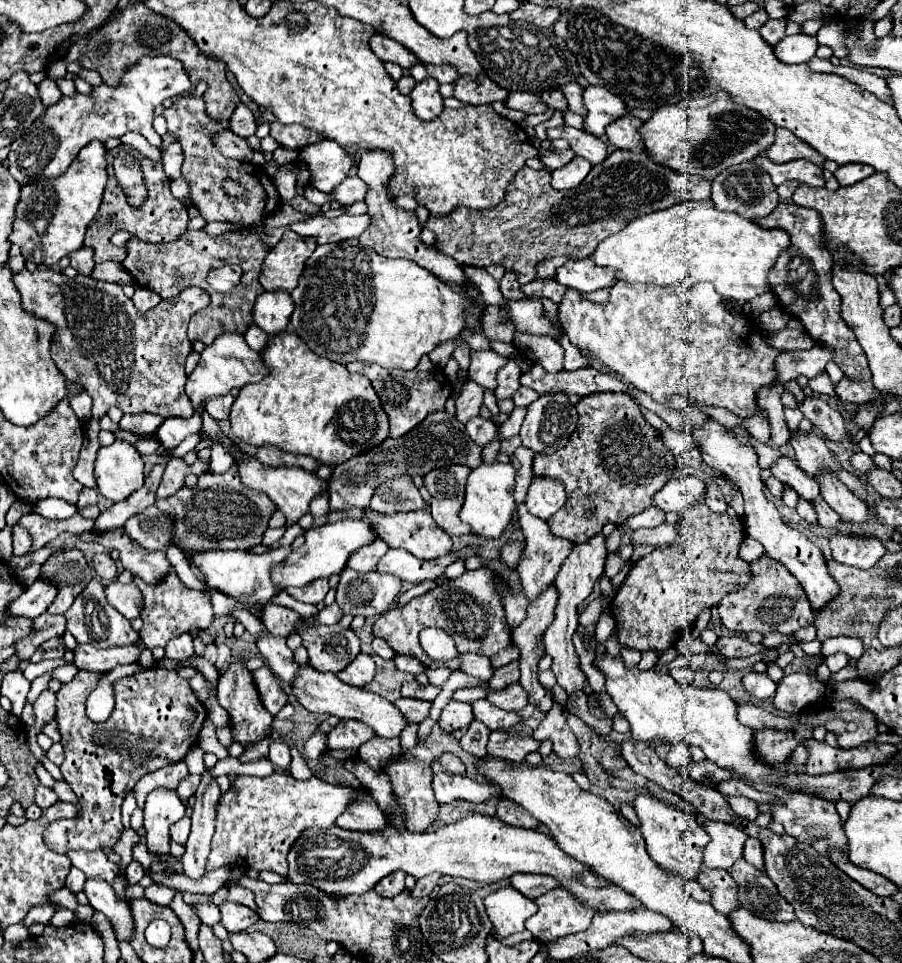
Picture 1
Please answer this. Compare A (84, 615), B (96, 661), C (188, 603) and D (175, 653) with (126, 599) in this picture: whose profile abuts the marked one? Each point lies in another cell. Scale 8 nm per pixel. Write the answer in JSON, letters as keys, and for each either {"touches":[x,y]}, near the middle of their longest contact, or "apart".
{"A":{"touches":[113,606]},"B":"apart","C":{"touches":[142,595]},"D":"apart"}

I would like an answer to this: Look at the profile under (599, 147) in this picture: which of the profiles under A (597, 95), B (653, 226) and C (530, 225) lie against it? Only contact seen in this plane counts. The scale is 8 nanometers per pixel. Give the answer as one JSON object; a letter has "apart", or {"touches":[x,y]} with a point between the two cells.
{"A":{"touches":[591,133]},"B":"apart","C":{"touches":[602,160]}}

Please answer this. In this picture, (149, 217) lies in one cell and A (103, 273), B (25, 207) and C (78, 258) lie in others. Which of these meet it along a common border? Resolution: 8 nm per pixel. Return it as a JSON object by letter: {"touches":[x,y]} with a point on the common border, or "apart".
{"A":{"touches":[107,261]},"B":{"touches":[91,221]},"C":{"touches":[92,252]}}

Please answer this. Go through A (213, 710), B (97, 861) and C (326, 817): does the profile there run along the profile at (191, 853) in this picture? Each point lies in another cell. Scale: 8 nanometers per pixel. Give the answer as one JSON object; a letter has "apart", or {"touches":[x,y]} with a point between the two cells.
{"A":"apart","B":"apart","C":{"touches":[213,833]}}

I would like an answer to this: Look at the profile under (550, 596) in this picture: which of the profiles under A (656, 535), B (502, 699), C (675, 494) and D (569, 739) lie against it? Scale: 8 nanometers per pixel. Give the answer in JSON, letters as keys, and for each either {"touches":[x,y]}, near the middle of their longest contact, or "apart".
{"A":"apart","B":{"touches":[524,690]},"C":"apart","D":{"touches":[550,708]}}

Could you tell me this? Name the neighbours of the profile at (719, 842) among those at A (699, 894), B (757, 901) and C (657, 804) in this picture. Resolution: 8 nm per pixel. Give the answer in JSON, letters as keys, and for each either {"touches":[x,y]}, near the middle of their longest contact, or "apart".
{"A":"apart","B":{"touches":[734,862]},"C":{"touches":[706,844]}}

